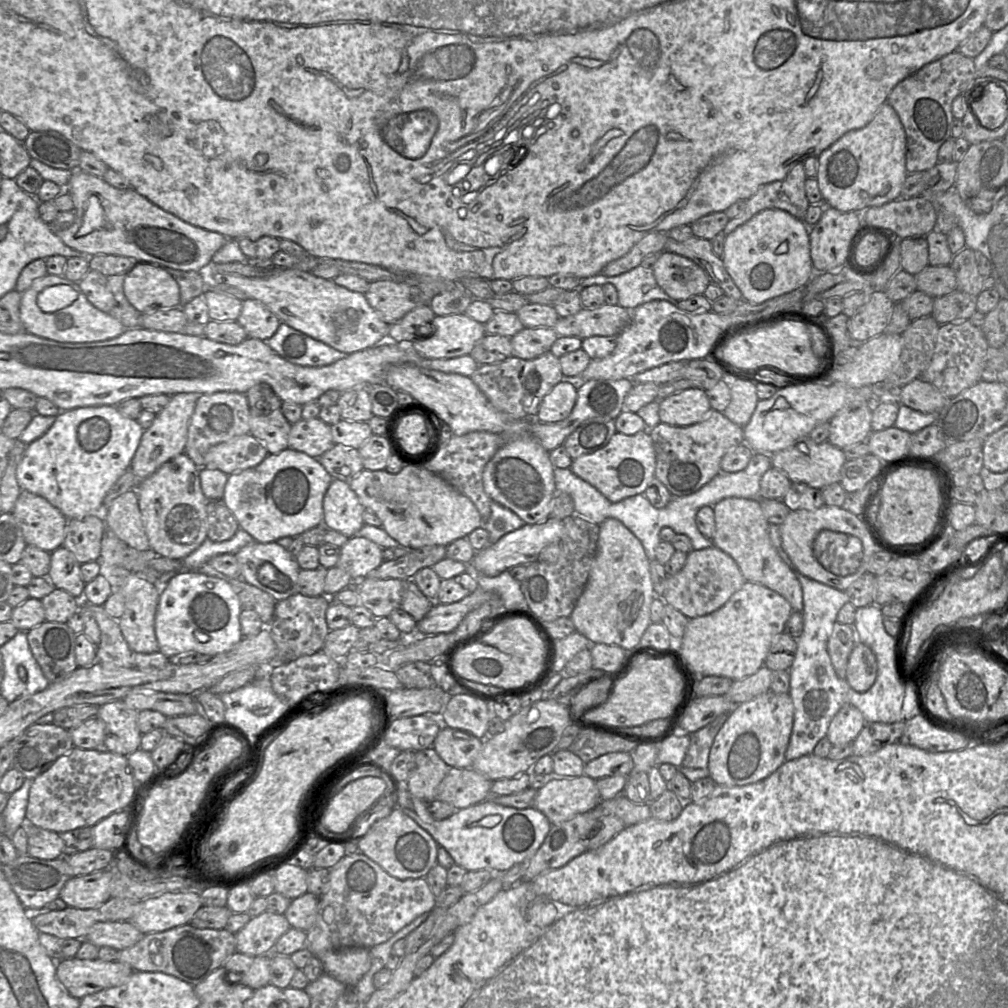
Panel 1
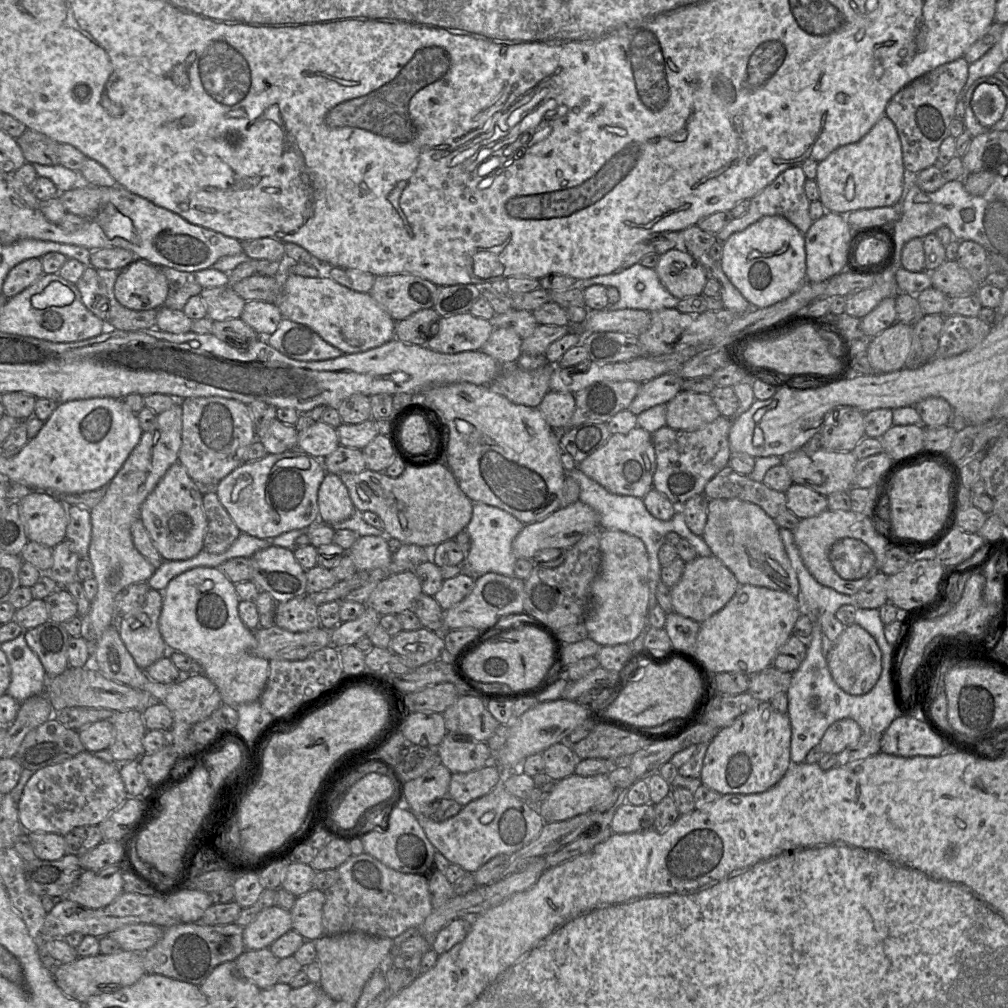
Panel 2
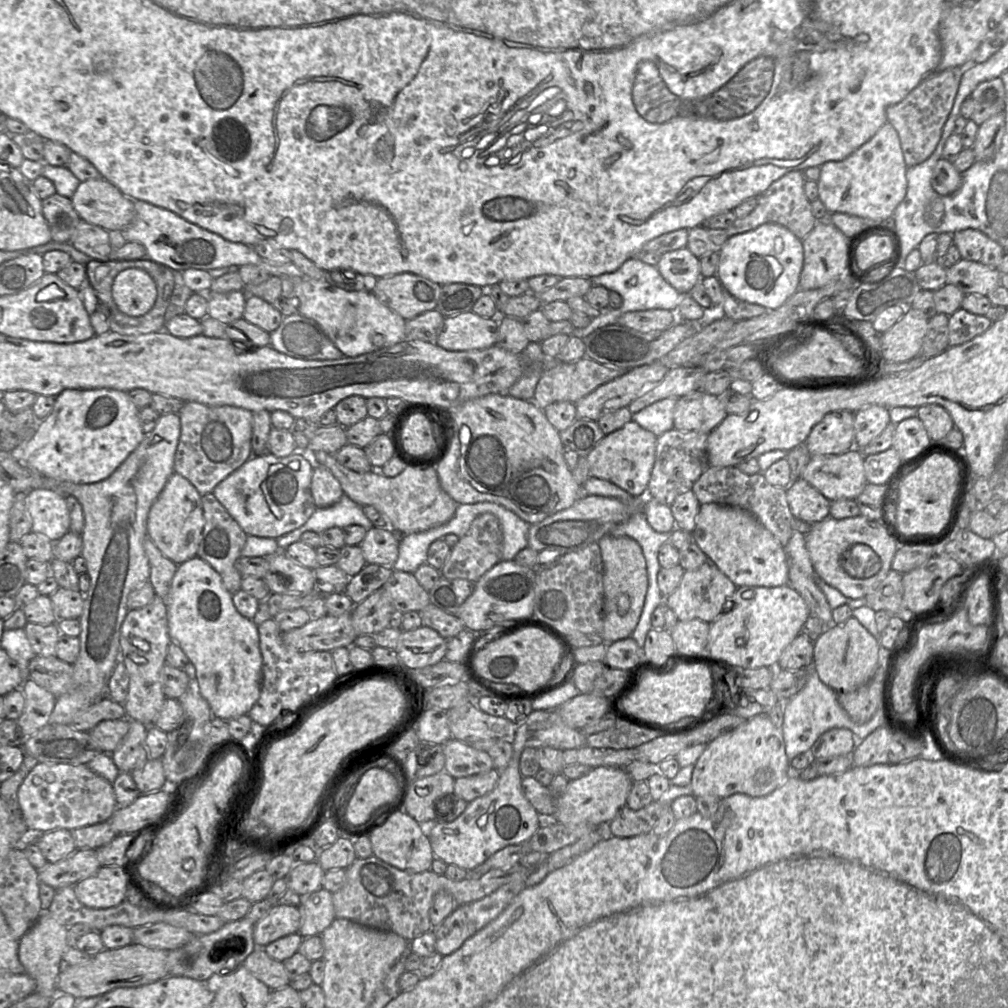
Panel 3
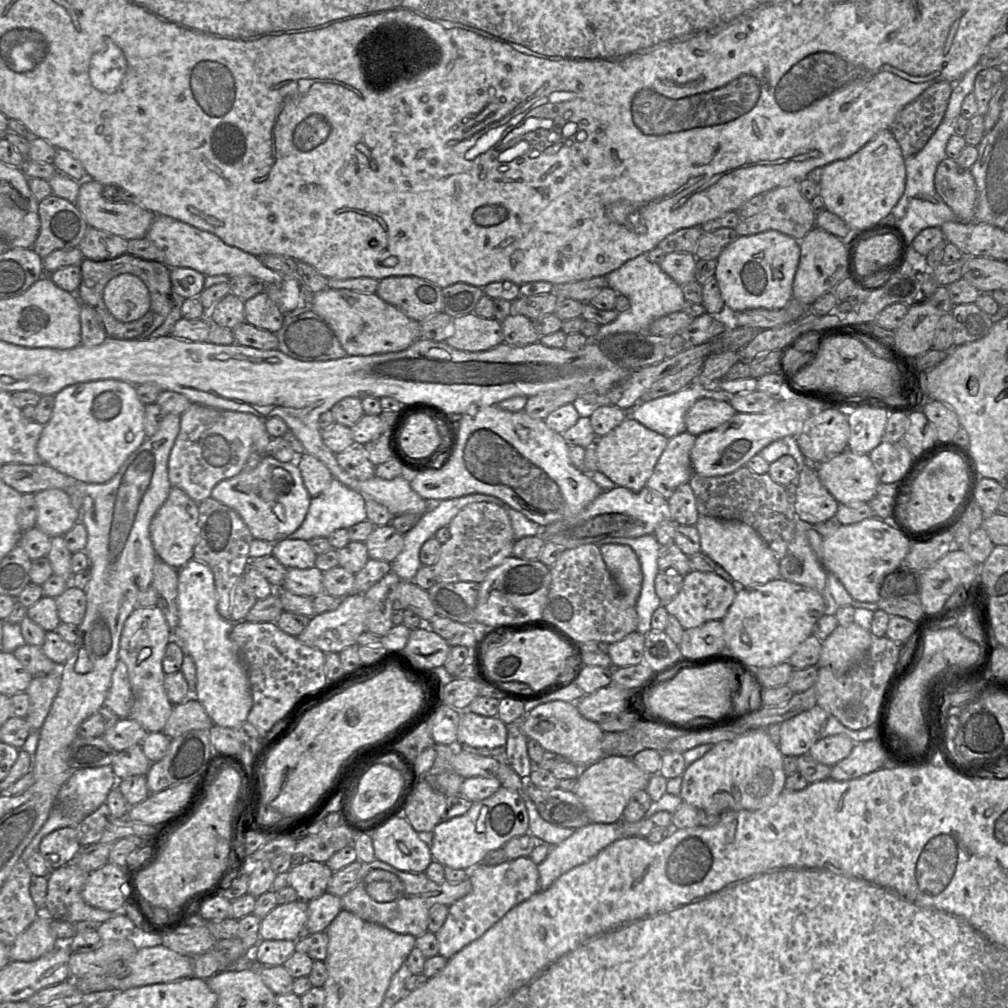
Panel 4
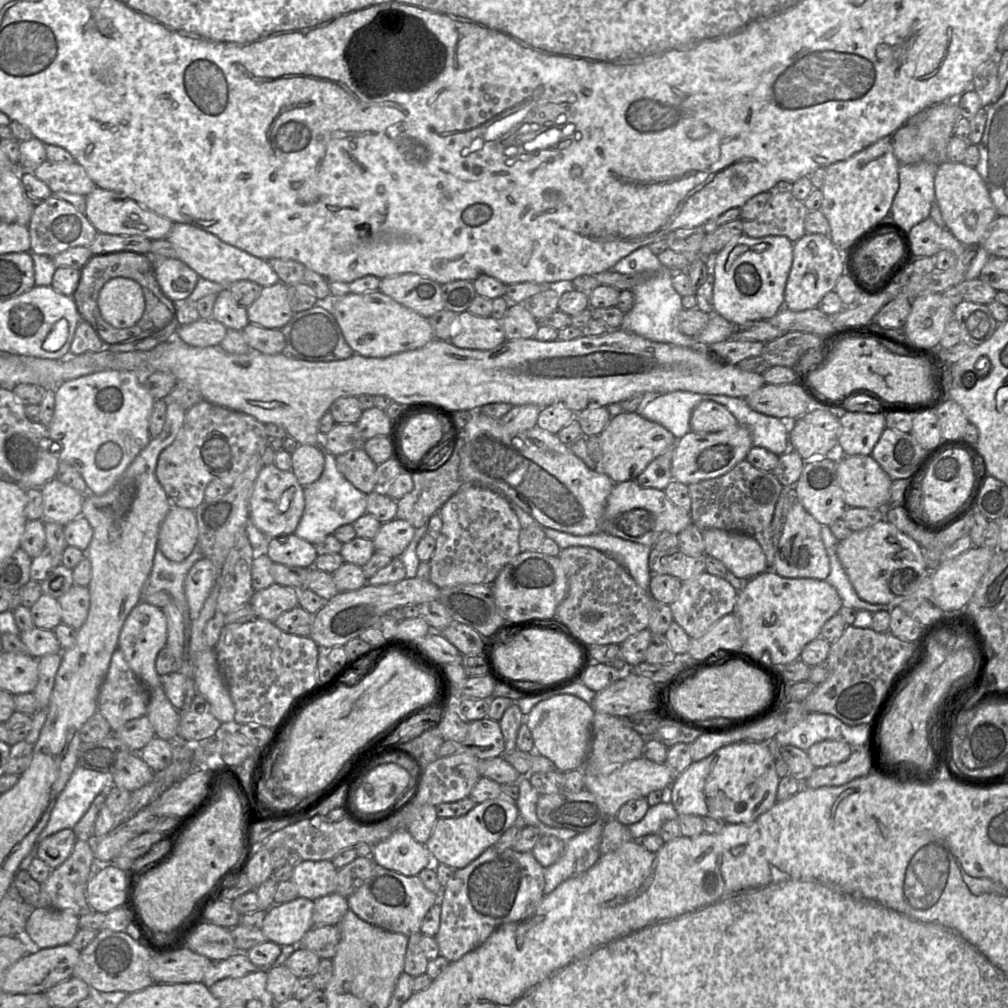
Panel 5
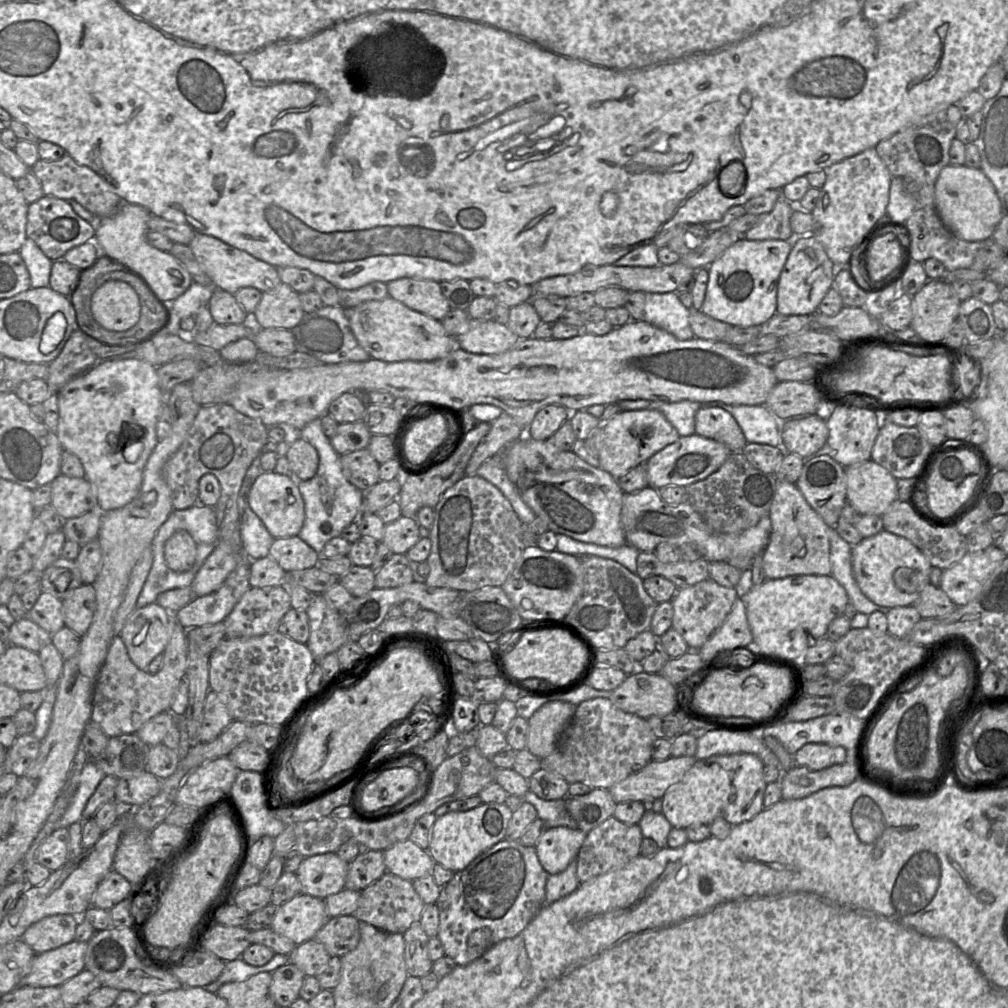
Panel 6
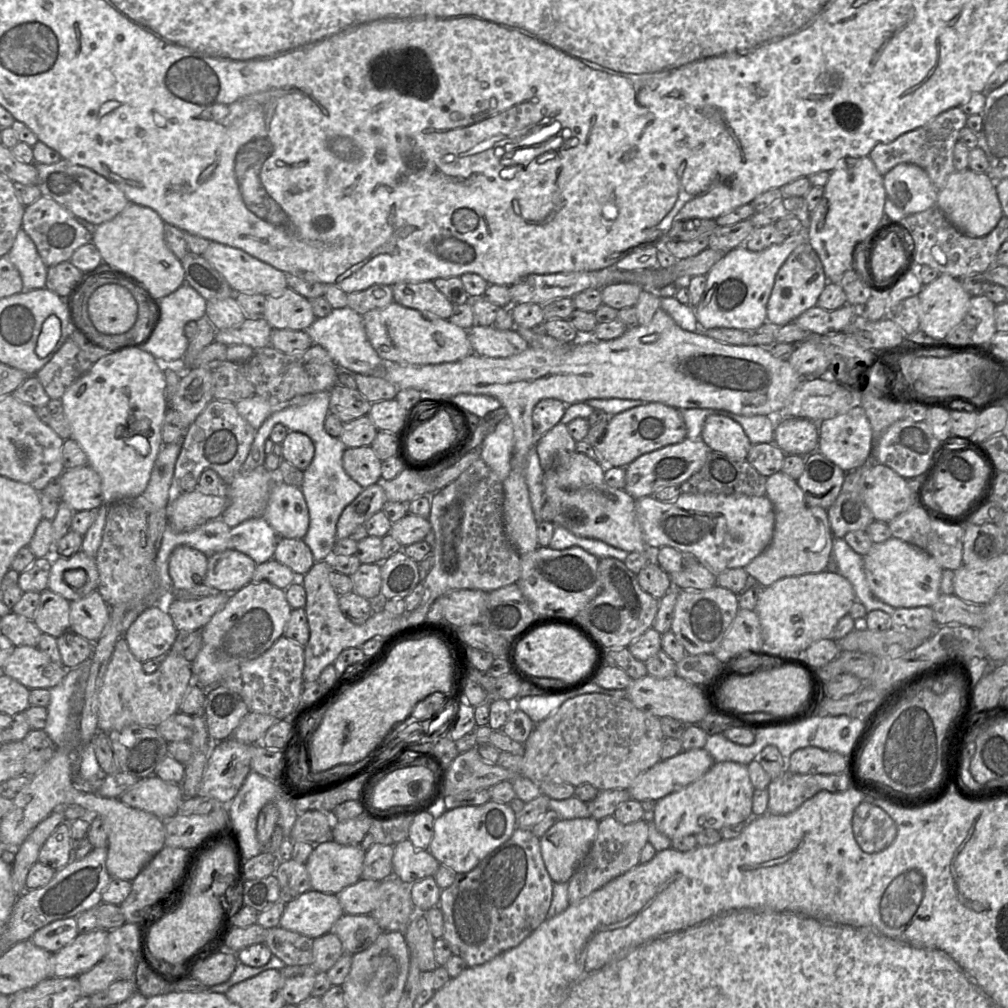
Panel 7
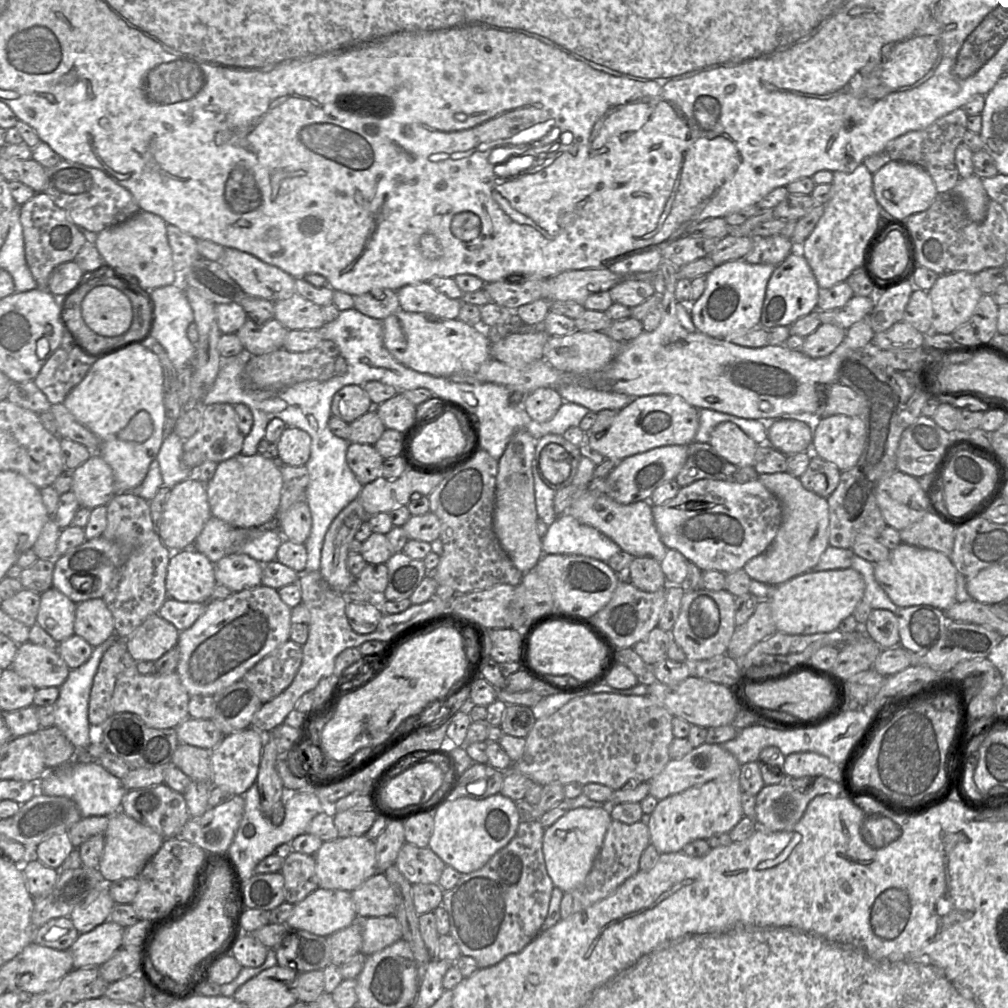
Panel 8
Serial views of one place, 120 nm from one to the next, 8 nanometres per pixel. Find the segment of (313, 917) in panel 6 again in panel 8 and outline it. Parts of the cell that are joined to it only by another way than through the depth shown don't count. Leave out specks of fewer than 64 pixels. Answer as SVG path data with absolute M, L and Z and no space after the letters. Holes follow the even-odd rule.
M319 887L294 905L285 924L328 937L351 925L357 917L351 892Z

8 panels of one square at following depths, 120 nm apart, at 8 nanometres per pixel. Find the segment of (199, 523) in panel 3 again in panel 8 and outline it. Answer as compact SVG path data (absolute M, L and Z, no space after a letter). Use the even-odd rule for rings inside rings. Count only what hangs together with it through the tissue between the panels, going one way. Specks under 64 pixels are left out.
M193 548L172 551L166 573L168 597L207 603L217 585L214 570L214 563Z

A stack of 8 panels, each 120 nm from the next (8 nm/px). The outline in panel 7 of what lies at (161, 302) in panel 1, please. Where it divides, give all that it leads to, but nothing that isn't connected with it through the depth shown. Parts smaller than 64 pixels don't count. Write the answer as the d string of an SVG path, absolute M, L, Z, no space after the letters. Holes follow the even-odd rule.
M113 282L98 287L88 300L88 316L100 333L123 334L130 330L138 313L131 292Z

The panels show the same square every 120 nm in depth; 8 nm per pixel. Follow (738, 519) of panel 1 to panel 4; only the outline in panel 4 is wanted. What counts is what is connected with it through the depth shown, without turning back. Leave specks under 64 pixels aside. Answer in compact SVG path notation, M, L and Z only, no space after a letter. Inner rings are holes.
M699 515L695 526L700 535L701 551L727 571L739 584L758 585L781 578L779 561L751 526L736 520L725 521L702 515Z

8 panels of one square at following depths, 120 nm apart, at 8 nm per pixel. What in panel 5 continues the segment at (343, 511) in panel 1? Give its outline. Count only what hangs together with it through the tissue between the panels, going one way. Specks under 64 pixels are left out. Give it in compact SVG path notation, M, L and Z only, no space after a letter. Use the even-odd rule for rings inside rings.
M300 444L291 453L291 471L304 487L320 478L325 466L324 452L319 446Z

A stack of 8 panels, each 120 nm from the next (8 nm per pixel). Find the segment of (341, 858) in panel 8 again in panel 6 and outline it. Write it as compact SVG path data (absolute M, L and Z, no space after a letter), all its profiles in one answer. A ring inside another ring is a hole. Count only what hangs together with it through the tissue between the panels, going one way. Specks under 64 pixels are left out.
M335 852L305 857L296 875L301 893L325 899L345 888L348 863Z

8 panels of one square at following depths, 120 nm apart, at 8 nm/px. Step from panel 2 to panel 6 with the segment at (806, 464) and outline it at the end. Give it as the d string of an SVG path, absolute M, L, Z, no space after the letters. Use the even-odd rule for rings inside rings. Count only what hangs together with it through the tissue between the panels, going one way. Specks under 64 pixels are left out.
M872 459L845 471L846 501L859 515L882 516L898 500L897 479Z

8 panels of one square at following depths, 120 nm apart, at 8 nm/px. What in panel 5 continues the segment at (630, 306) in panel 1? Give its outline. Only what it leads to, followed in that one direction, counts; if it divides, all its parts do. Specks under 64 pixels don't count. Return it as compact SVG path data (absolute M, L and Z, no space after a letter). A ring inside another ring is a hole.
M642 246L621 258L613 267L615 272L625 275L647 275L633 287L634 306L624 315L619 329L639 335L654 342L662 342L677 346L696 348L699 343L683 334L677 327L677 316L683 310L682 297L672 285L673 271L665 268L650 248Z

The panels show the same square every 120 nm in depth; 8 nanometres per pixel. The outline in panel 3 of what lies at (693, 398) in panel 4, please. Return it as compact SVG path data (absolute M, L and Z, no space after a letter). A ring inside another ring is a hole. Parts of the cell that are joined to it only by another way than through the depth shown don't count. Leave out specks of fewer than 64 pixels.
M679 397L659 400L632 415L632 420L656 437L674 429L674 409Z

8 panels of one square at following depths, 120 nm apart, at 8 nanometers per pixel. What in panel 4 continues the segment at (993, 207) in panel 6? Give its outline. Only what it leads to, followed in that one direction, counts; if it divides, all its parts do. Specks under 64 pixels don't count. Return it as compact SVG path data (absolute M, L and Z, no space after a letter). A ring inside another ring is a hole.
M945 158L937 167L934 187L941 199L954 212L957 221L974 222L977 190L970 170L961 167L954 160Z

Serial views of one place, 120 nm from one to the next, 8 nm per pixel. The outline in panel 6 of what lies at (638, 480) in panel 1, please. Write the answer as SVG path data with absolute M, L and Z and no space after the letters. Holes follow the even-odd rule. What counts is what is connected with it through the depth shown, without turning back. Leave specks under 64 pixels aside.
M657 409L621 411L601 424L604 432L603 445L599 453L599 467L615 479L674 443L680 437L677 430Z

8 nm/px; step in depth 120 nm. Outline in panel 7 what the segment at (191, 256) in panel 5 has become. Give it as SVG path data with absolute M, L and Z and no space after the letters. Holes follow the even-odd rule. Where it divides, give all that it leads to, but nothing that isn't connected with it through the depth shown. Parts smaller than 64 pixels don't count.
M211 241L201 254L228 282L234 293L257 293L264 296L281 295L288 288L286 274L258 260L245 251Z

